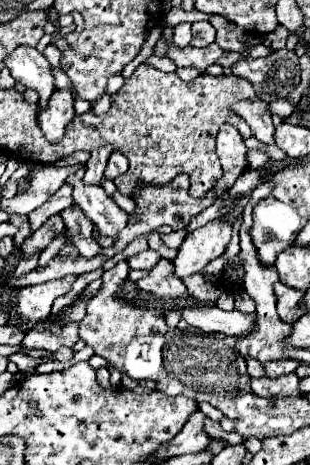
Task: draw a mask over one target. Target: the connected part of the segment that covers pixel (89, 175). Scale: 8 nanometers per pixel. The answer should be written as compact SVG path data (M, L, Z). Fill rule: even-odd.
M103 146L103 148L91 152L91 158L85 164L85 176L83 176L83 182L85 184L101 186L103 172L105 172L105 164L107 164L107 158L111 156L111 152L113 152L111 146Z

